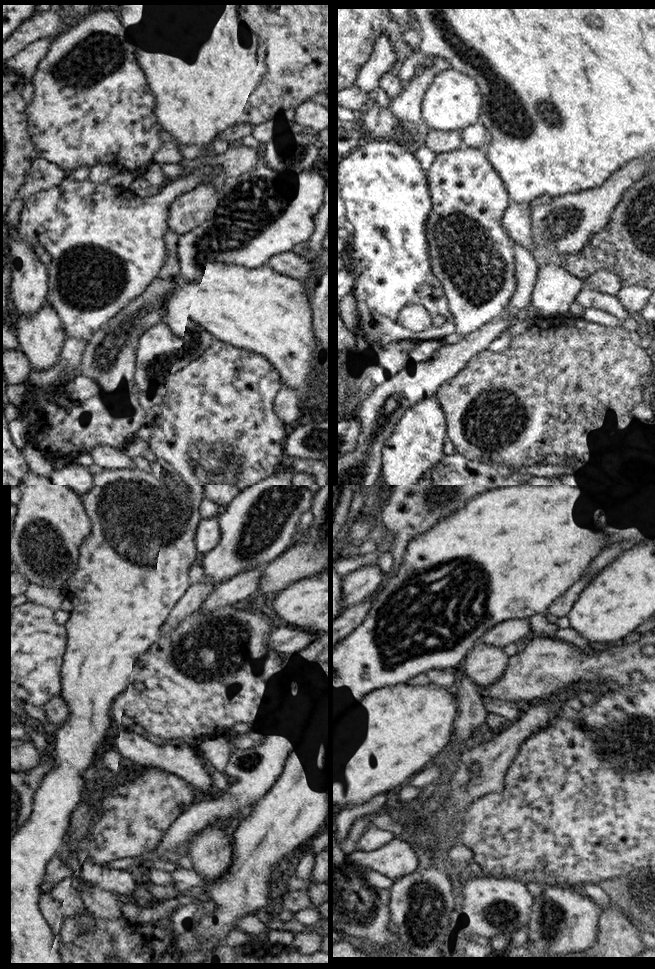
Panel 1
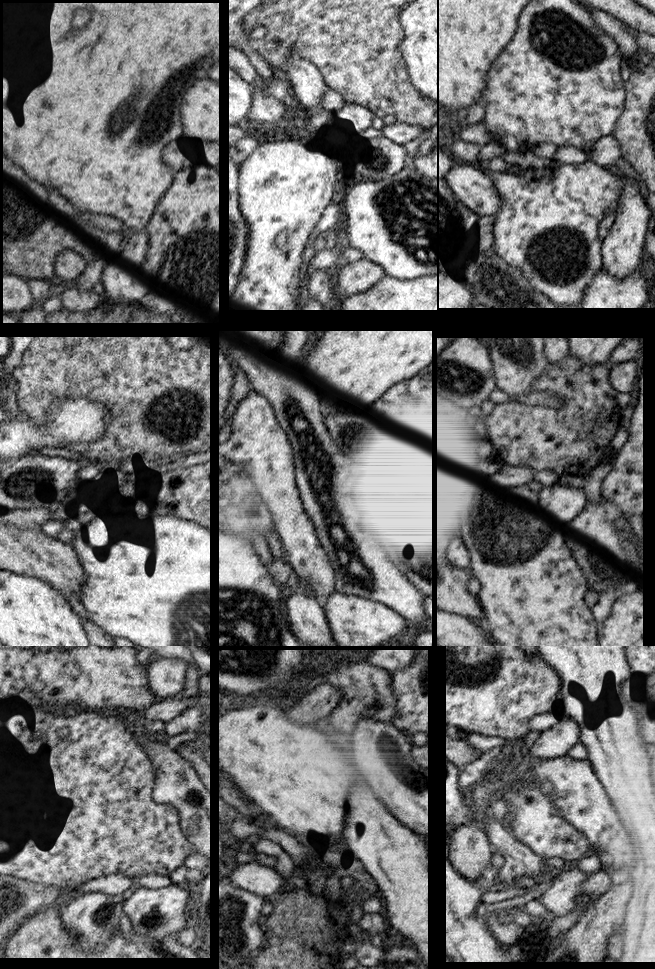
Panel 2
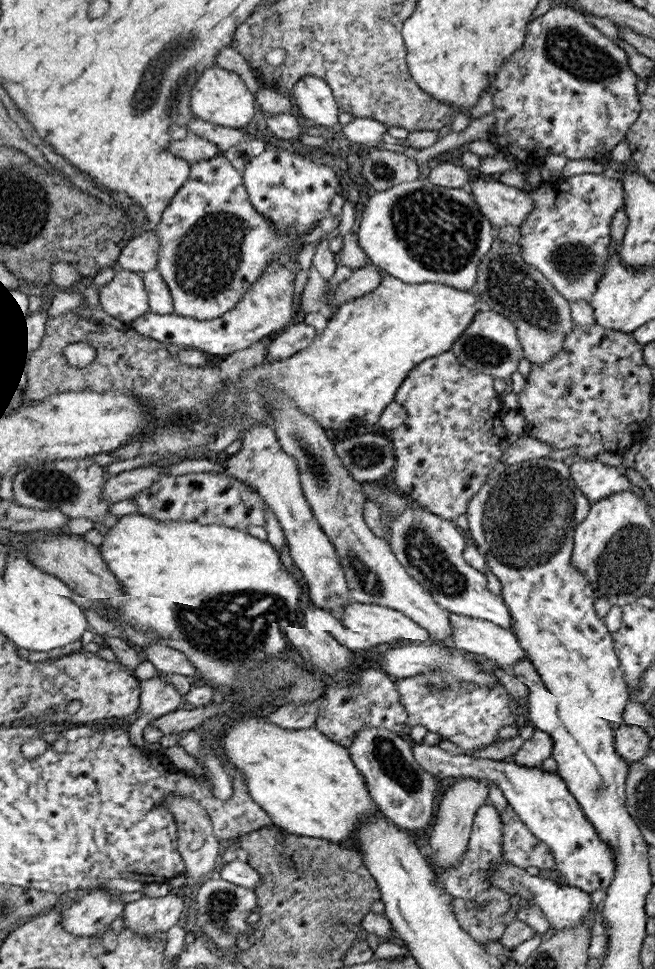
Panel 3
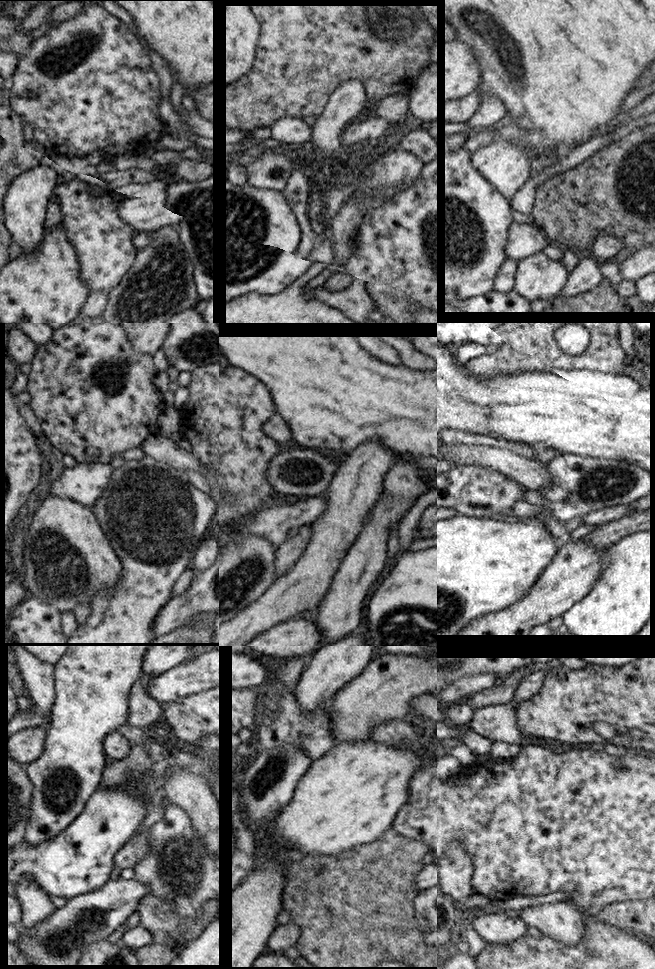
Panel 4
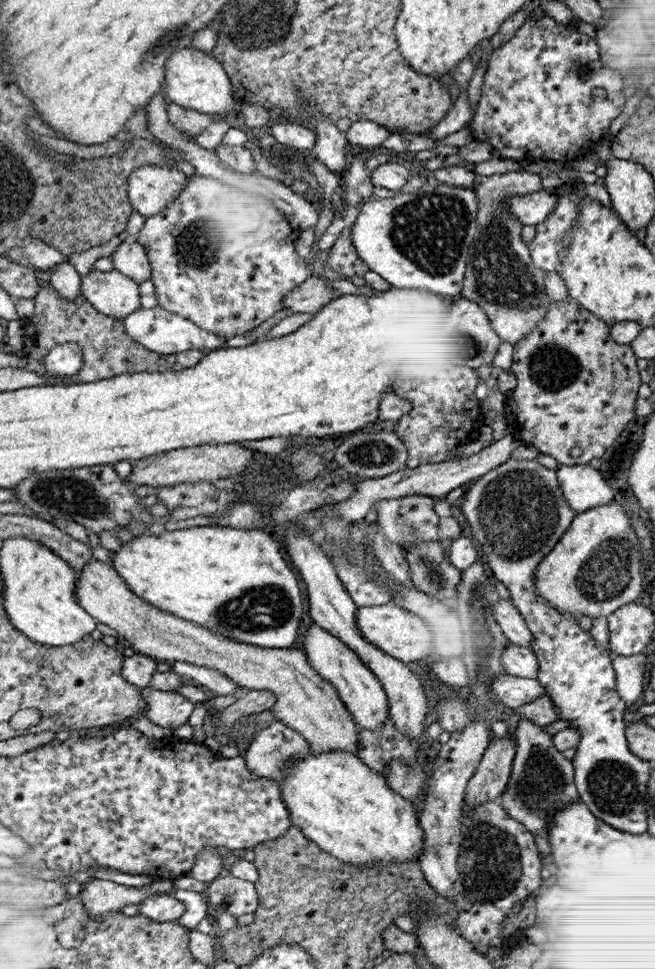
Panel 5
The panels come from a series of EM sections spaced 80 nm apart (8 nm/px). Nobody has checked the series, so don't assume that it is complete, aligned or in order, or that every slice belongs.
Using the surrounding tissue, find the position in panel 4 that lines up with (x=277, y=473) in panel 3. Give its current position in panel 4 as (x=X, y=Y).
(x=398, y=488)

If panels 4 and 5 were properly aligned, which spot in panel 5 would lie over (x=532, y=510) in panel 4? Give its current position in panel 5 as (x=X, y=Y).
(x=127, y=517)

